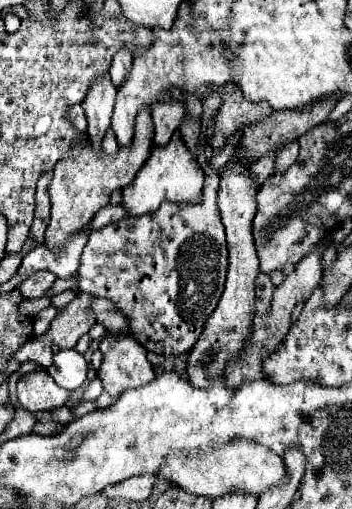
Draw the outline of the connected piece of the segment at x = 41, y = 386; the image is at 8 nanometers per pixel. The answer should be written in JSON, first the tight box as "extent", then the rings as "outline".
{"extent":[17,371,71,413],"outline":[[[45,371],[27,373],[17,381],[19,405],[31,413],[65,407],[71,391],[59,387]]]}

